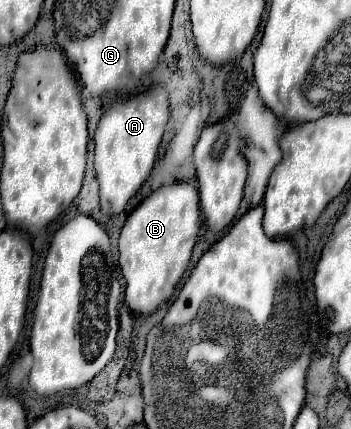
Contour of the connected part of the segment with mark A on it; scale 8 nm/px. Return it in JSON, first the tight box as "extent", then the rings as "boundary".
{"extent":[95,88,169,214],"boundary":[[[151,88],[125,102],[111,104],[95,130],[95,172],[101,194],[101,212],[119,214],[143,186],[157,160],[159,144],[169,120],[169,102],[165,88]]]}

